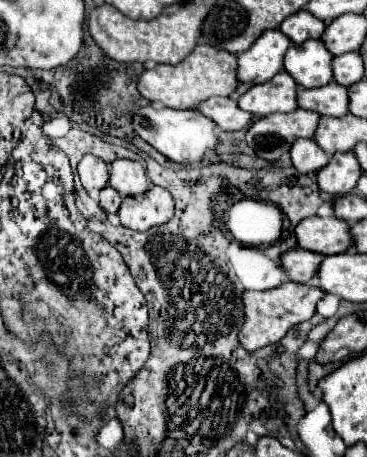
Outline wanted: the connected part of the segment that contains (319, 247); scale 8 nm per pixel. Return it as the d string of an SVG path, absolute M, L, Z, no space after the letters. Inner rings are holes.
M311 216L295 226L297 248L315 254L341 254L351 248L349 224L339 218Z

